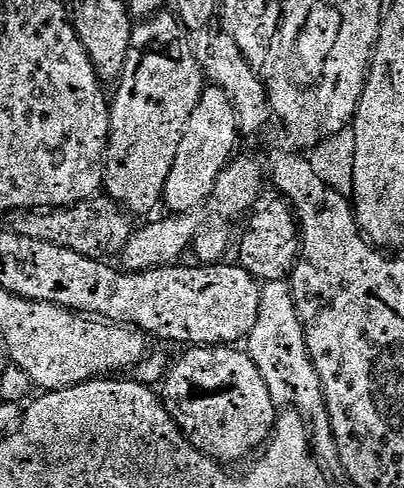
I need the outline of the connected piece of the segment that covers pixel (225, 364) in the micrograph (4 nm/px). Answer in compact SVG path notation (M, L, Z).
M227 345L185 349L185 353L169 367L160 390L165 408L185 433L189 443L222 464L238 462L254 450L259 451L271 439L278 417L278 407L272 402L268 384L261 377L260 370L247 351L238 350Z

